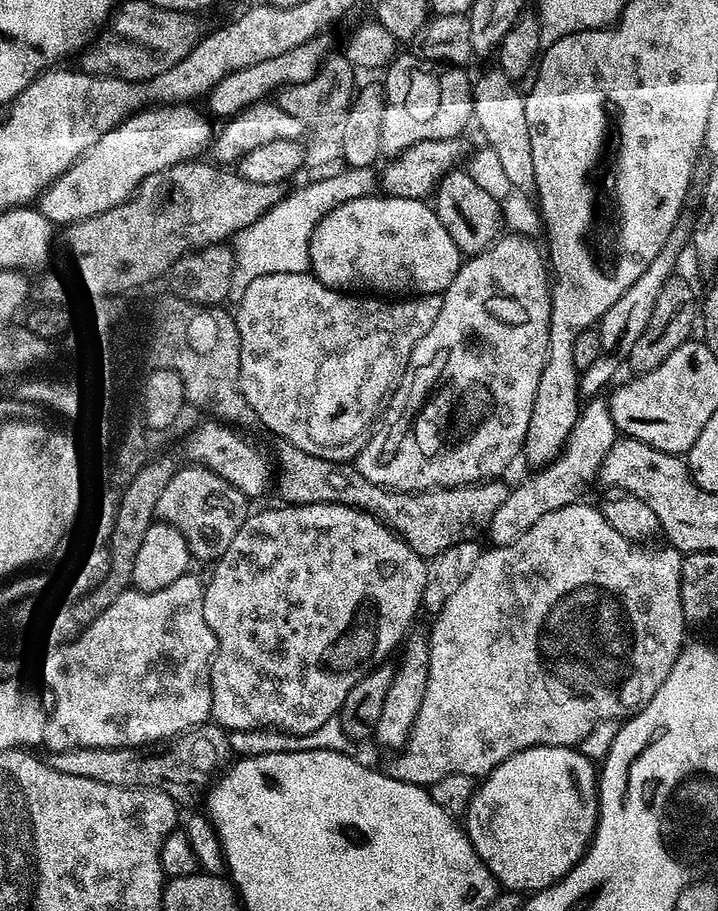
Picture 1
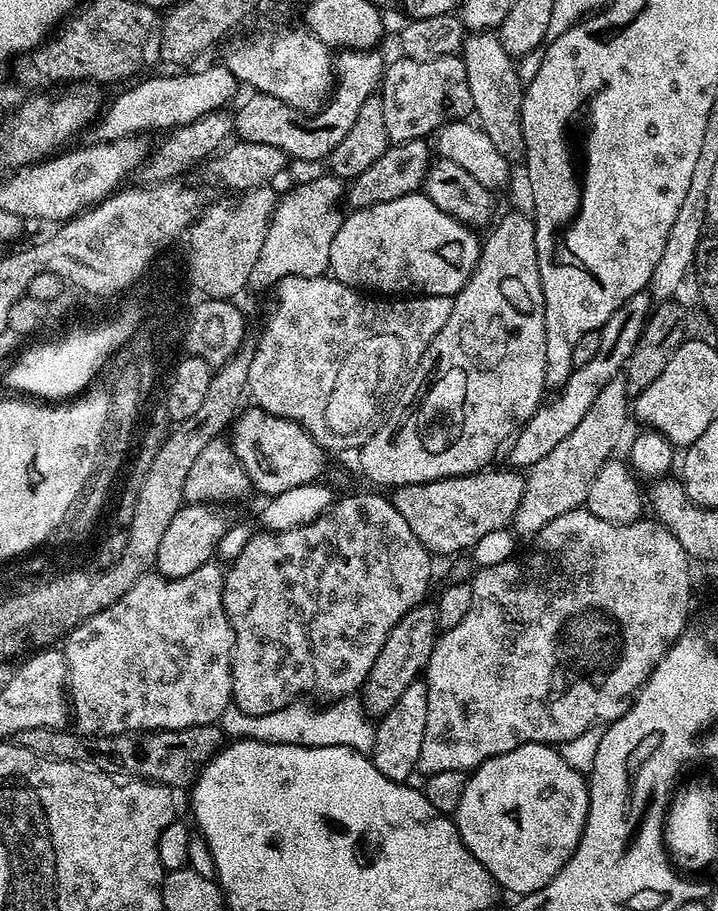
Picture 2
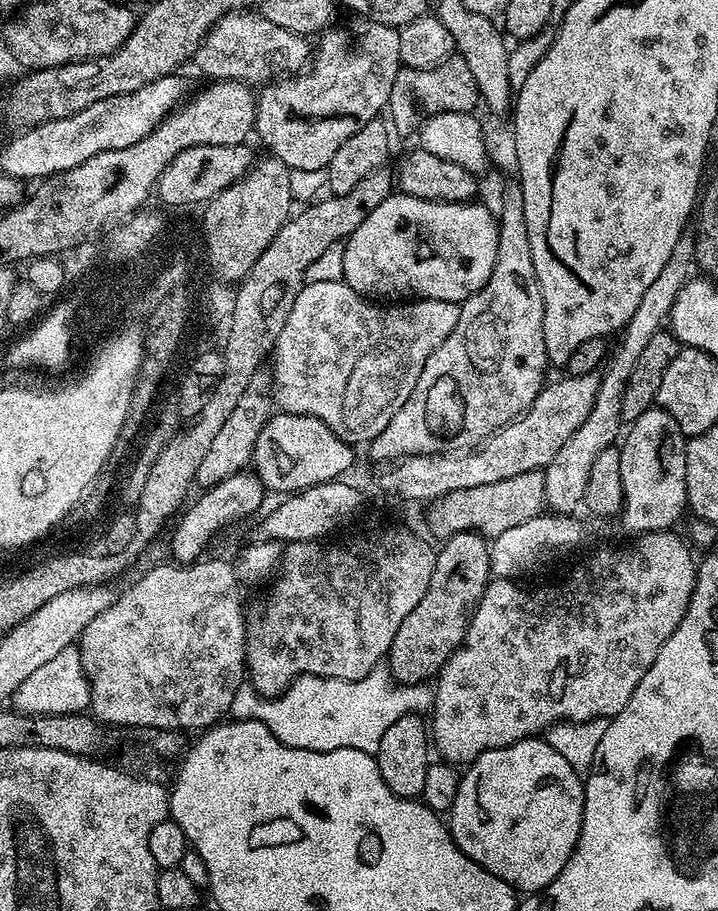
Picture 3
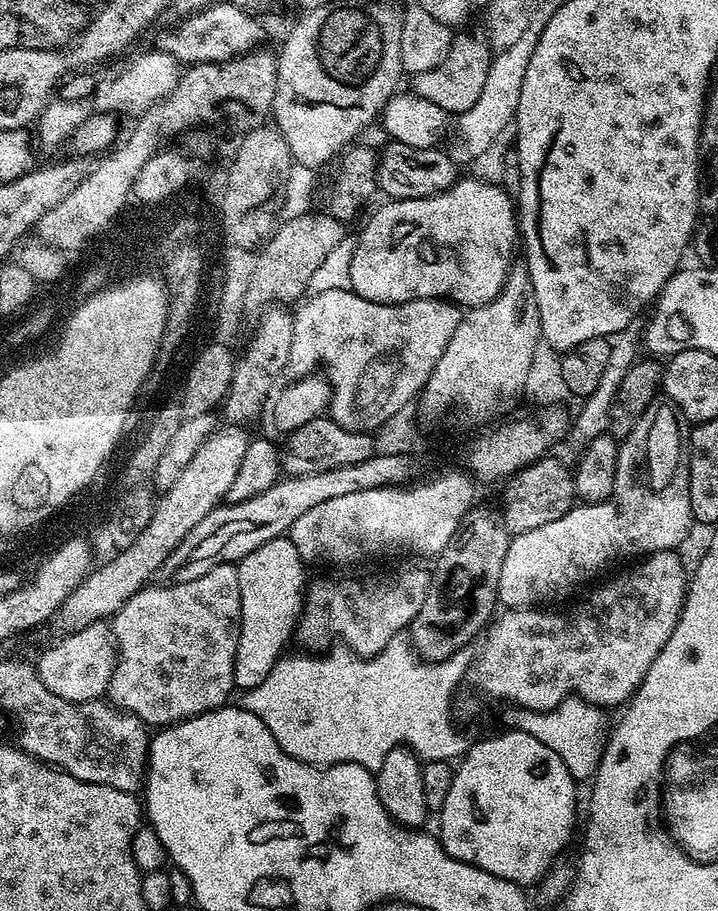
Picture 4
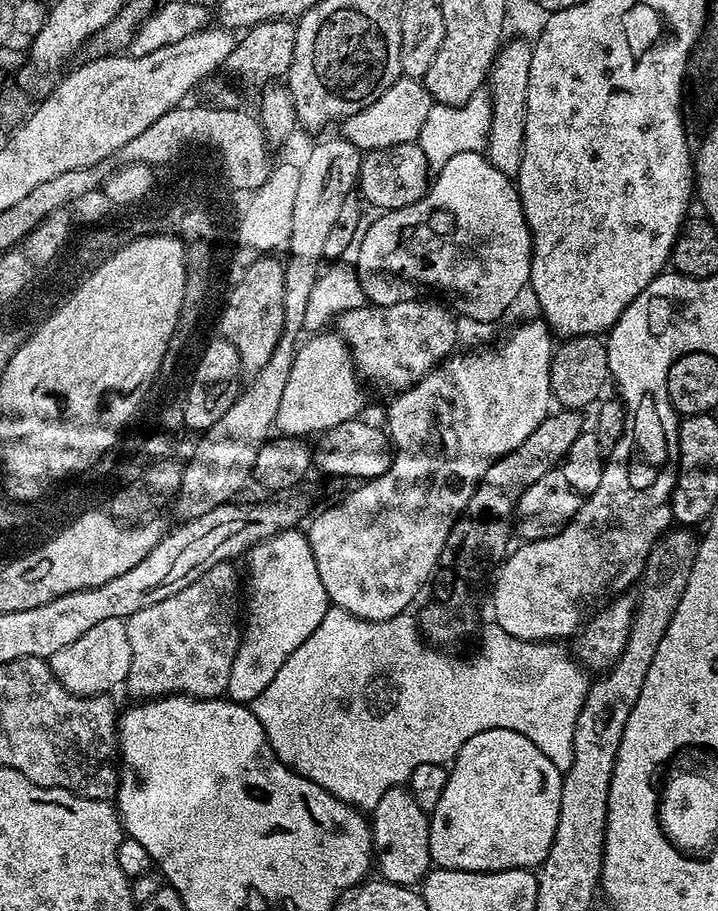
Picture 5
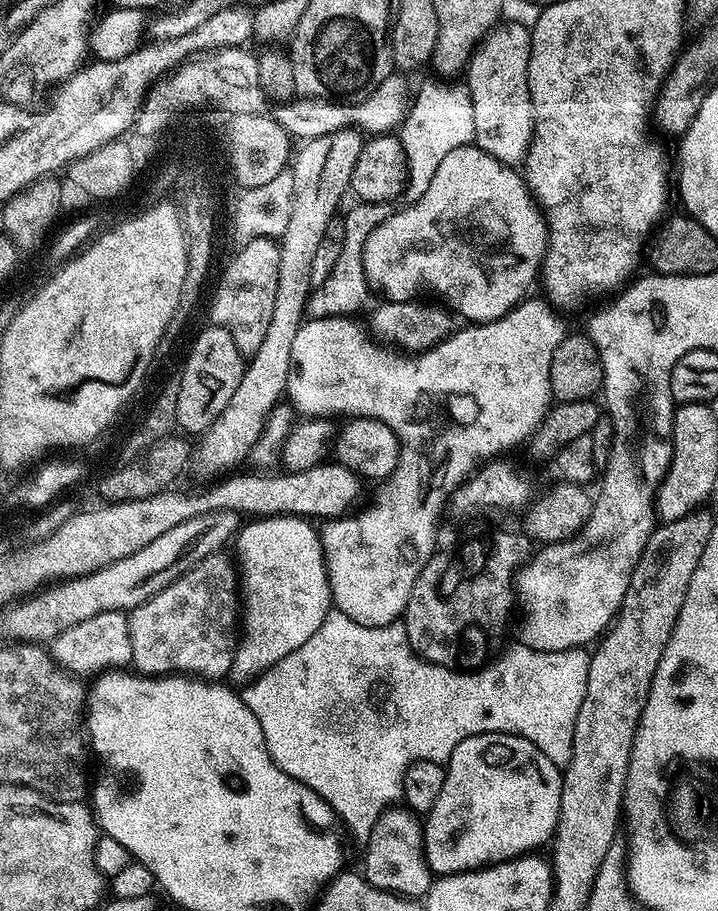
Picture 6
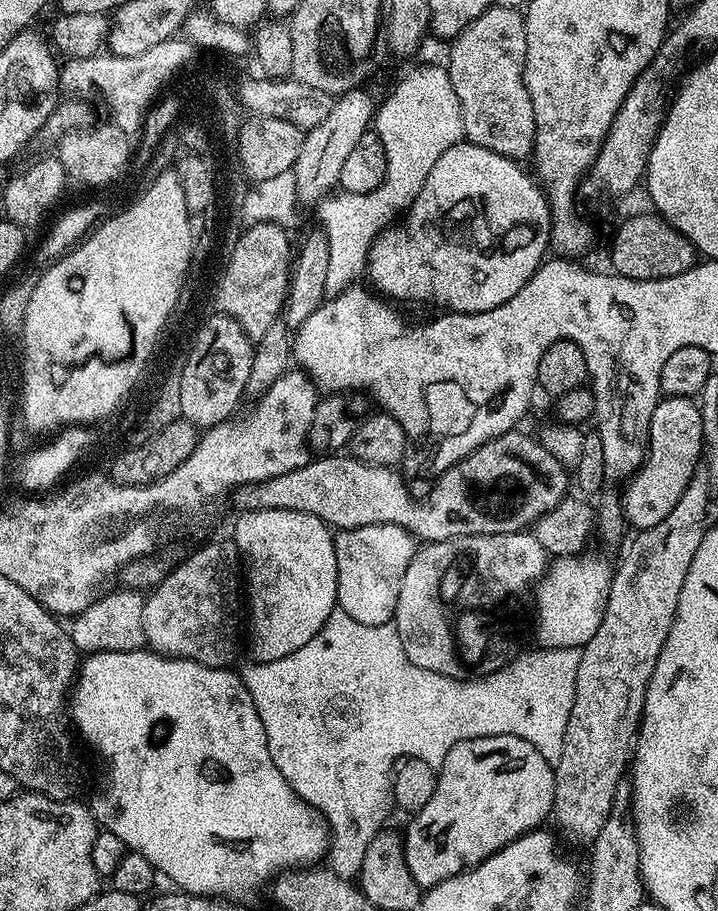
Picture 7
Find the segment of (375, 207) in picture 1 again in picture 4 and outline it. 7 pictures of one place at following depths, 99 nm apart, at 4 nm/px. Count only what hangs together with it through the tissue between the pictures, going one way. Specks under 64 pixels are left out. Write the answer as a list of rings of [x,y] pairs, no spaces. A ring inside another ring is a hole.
[[[475,178],[467,179],[457,179],[456,183],[450,185],[445,192],[439,192],[436,196],[427,196],[417,200],[388,200],[384,202],[384,205],[365,222],[364,229],[360,234],[358,233],[355,237],[356,249],[353,252],[353,261],[350,262],[351,291],[357,292],[358,295],[370,302],[378,302],[379,304],[401,304],[411,300],[447,300],[464,310],[477,308],[493,300],[502,290],[508,273],[512,270],[514,263],[512,255],[518,252],[518,212],[514,207],[513,197],[511,200],[500,189],[502,187]]]

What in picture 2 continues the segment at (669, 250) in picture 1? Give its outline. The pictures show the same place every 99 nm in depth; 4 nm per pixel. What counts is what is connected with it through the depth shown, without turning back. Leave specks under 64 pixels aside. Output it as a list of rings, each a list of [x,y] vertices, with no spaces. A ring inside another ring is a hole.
[[[647,291],[635,292],[621,308],[614,310],[611,318],[605,322],[603,328],[599,329],[598,354],[594,354],[594,358],[590,358],[586,366],[573,370],[563,388],[553,395],[556,397],[552,401],[549,399],[541,403],[535,414],[516,433],[507,449],[508,460],[512,463],[509,465],[513,469],[527,470],[542,458],[546,458],[550,450],[554,450],[554,446],[558,446],[558,442],[562,442],[562,438],[566,438],[566,434],[570,434],[570,430],[574,430],[574,426],[578,426],[578,422],[586,418],[586,410],[594,406],[594,398],[602,394],[602,386],[606,386],[606,382],[617,379],[623,373],[624,364],[630,358],[648,322],[653,304],[654,301]]]

